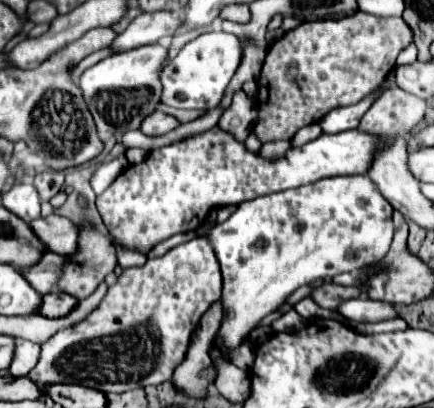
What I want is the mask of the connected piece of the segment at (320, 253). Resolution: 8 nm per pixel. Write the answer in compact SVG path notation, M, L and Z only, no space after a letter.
M365 175L319 179L297 189L261 195L257 199L241 203L227 221L215 225L205 235L223 273L221 301L225 303L225 319L217 335L221 335L225 339L225 345L233 349L265 315L281 307L297 287L309 285L319 279L323 281L325 277L333 277L337 273L351 273L357 271L357 267L365 267L381 259L385 251L389 251L393 239L391 213L393 207L377 191L375 183L371 179L365 179Z

